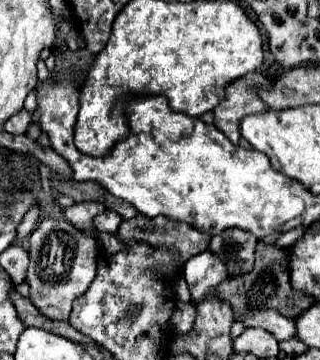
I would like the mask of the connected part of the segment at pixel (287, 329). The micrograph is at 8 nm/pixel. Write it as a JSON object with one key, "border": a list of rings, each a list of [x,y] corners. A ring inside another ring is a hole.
{"border":[[[264,309],[260,313],[252,313],[252,315],[234,313],[234,321],[244,323],[246,327],[262,327],[268,333],[272,333],[278,341],[286,341],[286,339],[294,337],[294,321],[280,315],[276,309]]]}

